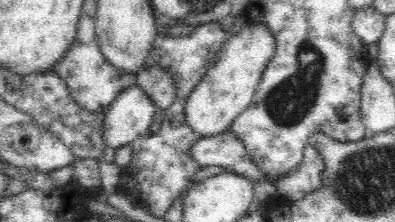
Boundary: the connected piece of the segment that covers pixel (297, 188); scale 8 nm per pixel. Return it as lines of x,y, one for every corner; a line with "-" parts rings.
309,144
304,147
303,163
298,171
271,179
271,184
287,199
303,199
308,192
319,190
323,187
323,156

